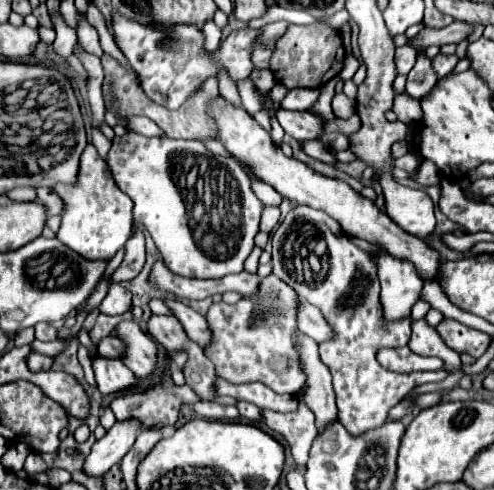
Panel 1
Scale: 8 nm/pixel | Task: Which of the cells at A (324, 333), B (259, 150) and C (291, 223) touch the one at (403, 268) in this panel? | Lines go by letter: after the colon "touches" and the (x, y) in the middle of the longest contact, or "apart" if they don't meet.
A: apart
B: touches (403, 257)
C: touches (379, 292)

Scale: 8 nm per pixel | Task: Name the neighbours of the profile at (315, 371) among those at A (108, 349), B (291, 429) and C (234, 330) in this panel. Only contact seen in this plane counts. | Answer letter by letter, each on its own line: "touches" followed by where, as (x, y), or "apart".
A: apart
B: touches (312, 412)
C: touches (300, 362)

